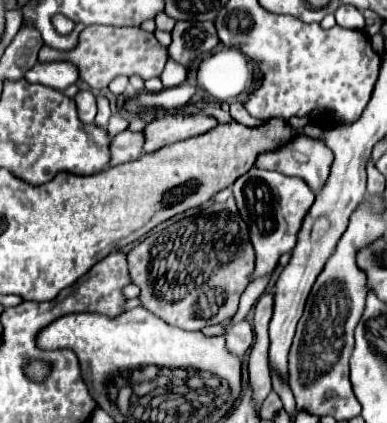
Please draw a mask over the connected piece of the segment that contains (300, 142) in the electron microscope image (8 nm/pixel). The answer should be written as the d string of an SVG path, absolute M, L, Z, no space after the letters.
M299 135L285 147L259 155L255 165L259 169L271 169L289 177L299 177L313 191L319 191L329 177L331 163L333 151L325 145L321 137L313 139L307 135Z

